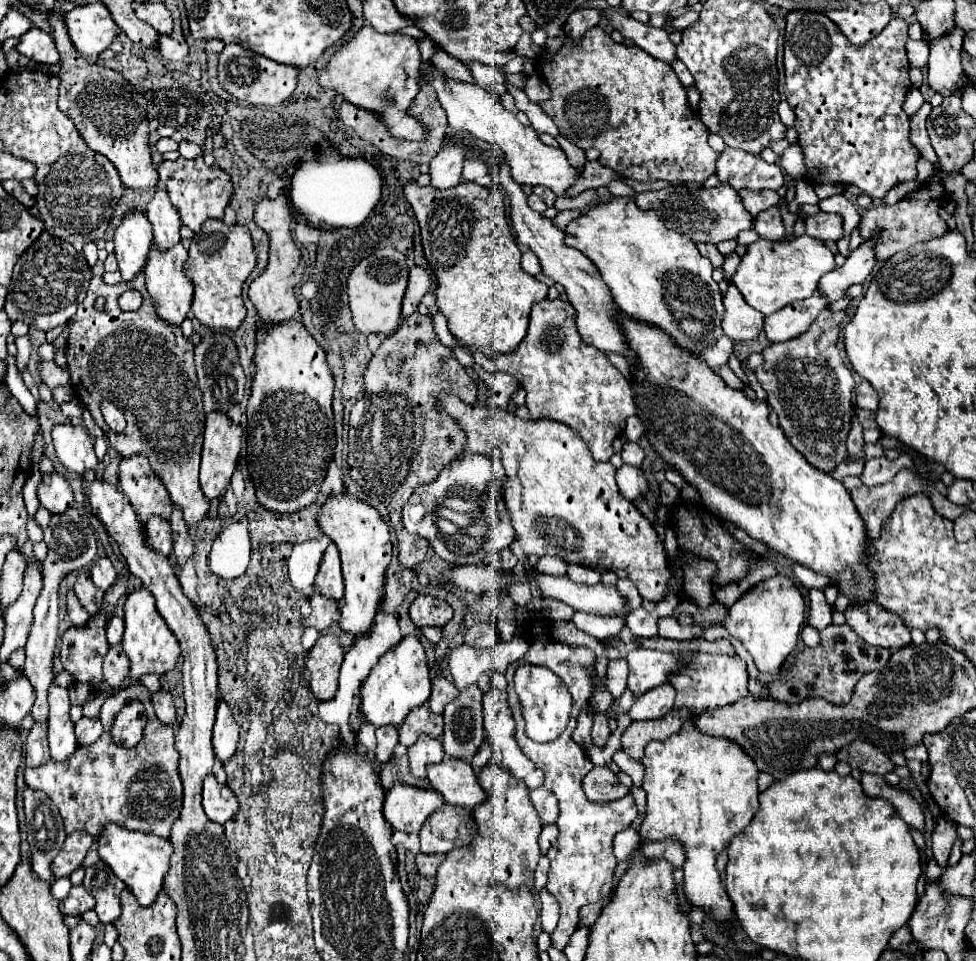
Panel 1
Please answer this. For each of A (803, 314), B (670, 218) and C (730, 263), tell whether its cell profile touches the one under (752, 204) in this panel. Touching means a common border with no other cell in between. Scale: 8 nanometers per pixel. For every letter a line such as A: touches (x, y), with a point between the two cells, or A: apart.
A: apart
B: touches (744, 205)
C: apart

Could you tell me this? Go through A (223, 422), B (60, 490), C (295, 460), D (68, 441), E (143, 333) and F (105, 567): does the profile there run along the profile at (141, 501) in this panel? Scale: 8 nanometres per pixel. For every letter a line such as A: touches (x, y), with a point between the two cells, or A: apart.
A: apart
B: apart
C: apart
D: apart
E: touches (154, 474)
F: apart

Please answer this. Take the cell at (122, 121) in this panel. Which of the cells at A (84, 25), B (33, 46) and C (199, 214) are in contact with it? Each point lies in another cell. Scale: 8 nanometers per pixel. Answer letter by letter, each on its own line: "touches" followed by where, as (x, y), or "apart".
A: touches (71, 42)
B: touches (56, 47)
C: touches (158, 176)

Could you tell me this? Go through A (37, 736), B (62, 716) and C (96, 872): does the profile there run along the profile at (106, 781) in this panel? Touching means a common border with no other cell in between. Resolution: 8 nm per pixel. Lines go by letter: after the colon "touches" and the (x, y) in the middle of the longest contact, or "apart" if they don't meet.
A: touches (38, 765)
B: touches (67, 760)
C: apart

